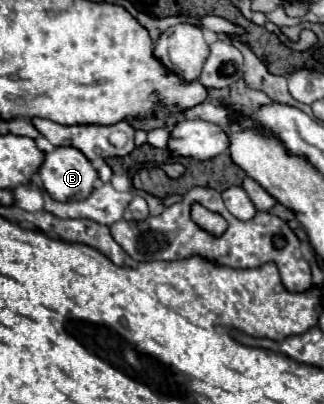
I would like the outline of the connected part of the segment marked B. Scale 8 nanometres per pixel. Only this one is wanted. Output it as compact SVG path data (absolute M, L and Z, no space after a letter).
M57 147L53 153L47 153L39 177L53 199L81 201L91 195L97 171L79 149Z

